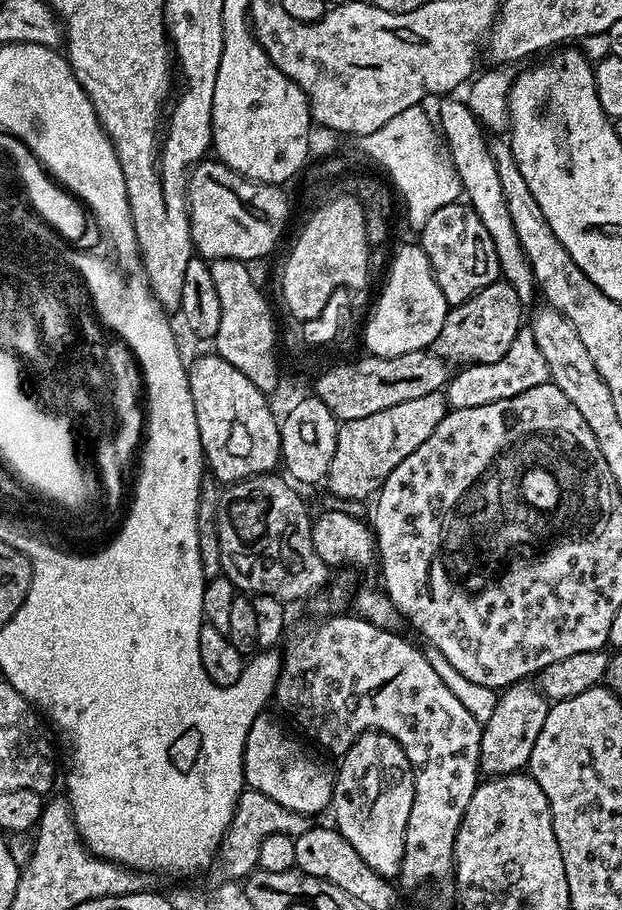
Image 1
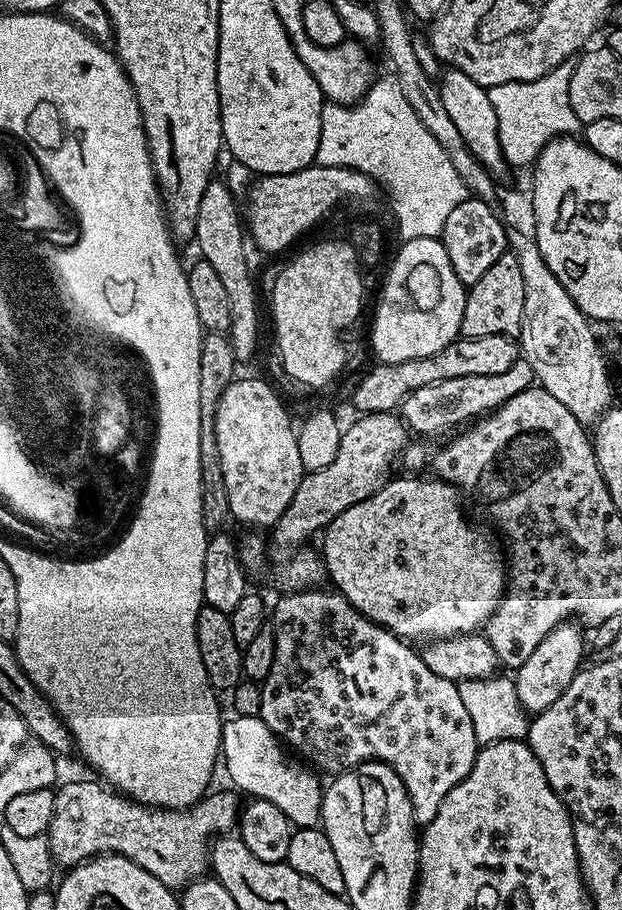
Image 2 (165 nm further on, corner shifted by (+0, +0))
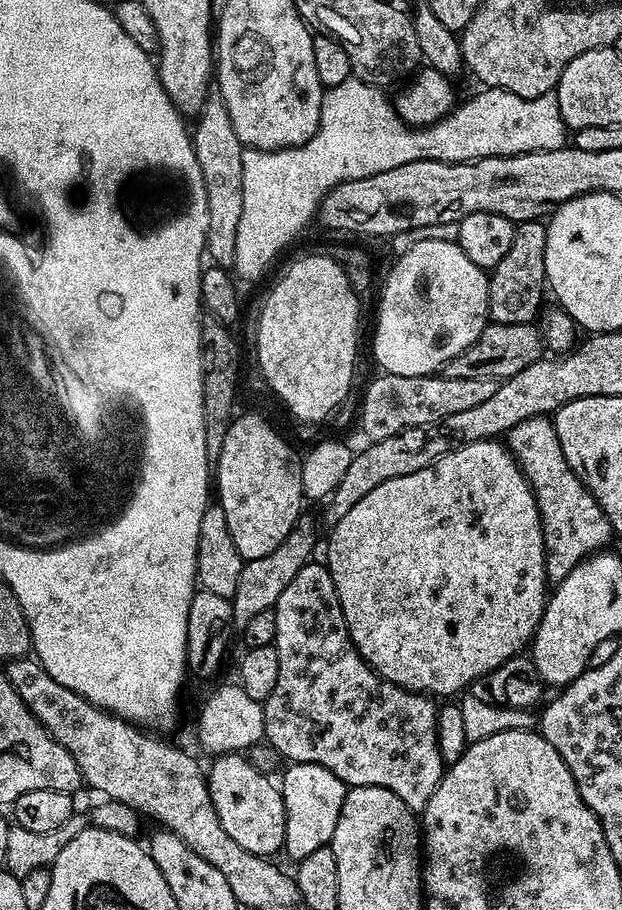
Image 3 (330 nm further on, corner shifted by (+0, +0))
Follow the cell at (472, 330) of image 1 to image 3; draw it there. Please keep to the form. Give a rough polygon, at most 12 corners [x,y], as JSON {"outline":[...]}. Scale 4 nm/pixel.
{"outline":[[516,224],[488,277],[493,324],[530,324],[546,296],[546,227]]}

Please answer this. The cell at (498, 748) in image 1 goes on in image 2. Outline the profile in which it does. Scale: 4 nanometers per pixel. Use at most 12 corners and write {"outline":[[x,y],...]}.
{"outline":[[560,624],[515,669],[518,702],[546,710],[582,667],[586,636]]}

